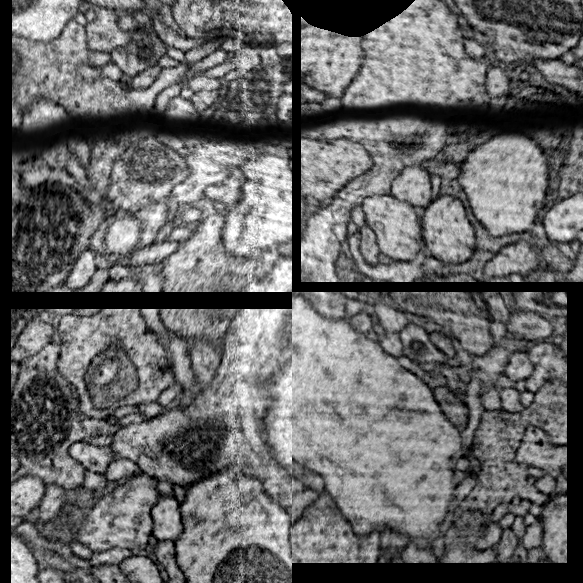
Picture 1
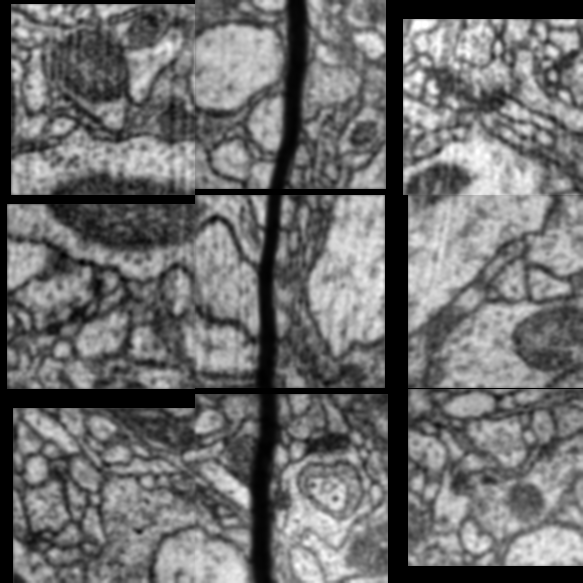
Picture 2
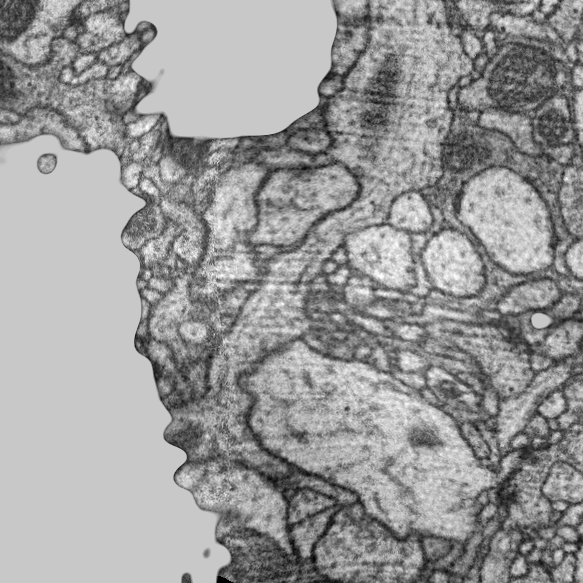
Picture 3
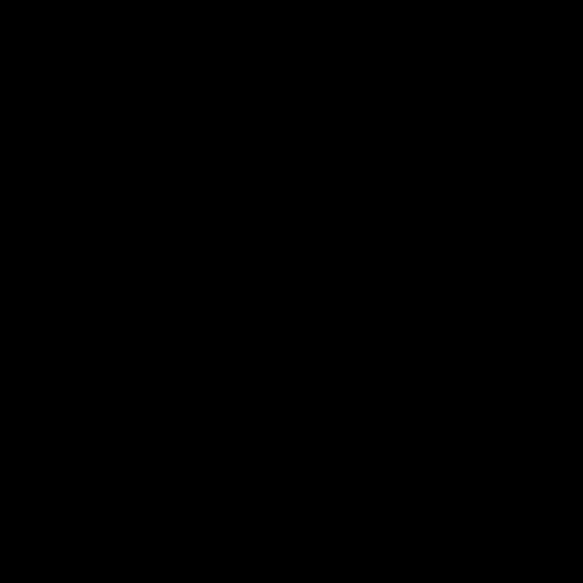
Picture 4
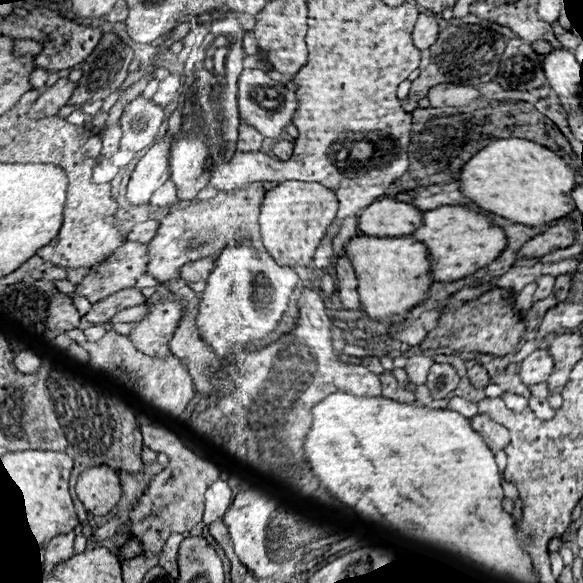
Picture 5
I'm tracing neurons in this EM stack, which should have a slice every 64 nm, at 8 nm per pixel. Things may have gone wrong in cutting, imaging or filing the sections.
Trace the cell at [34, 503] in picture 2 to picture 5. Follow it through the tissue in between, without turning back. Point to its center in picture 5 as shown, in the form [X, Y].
[49, 102]

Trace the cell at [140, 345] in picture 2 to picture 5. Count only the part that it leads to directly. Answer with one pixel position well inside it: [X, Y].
[249, 139]

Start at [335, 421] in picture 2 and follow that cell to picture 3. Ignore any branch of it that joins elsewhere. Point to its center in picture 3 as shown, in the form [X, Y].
[163, 386]

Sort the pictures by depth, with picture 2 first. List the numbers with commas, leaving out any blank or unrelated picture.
2, 3, 1, 5

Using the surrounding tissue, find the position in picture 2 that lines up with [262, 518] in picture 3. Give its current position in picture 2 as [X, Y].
[510, 321]

